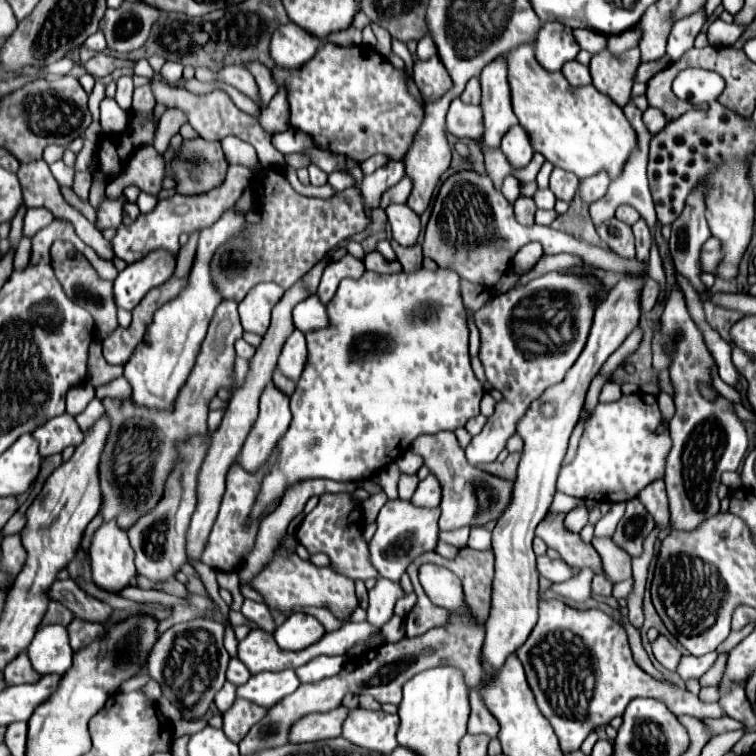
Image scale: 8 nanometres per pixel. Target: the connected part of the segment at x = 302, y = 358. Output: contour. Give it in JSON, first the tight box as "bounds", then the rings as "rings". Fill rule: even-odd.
{"bounds":[277,331,307,381],"rings":[[[293,331],[289,335],[289,339],[285,341],[283,349],[281,349],[281,355],[279,355],[279,363],[277,367],[283,371],[283,375],[287,375],[289,379],[297,381],[301,371],[305,369],[307,365],[307,341],[305,341],[305,335],[301,331]]]}

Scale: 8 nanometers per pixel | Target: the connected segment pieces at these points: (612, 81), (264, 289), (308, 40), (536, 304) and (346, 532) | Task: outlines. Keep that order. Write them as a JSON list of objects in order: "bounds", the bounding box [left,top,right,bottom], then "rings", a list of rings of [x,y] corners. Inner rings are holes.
[{"bounds":[589,47,639,107],"rings":[[[607,47],[591,57],[589,69],[593,77],[593,85],[609,95],[621,107],[631,97],[633,73],[639,65],[639,49],[633,47],[625,53],[613,55]]]},{"bounds":[239,283,285,337],"rings":[[[275,283],[255,285],[251,293],[247,293],[247,297],[239,303],[239,315],[241,315],[243,329],[263,337],[269,327],[271,309],[283,297],[283,293],[285,291]]]},{"bounds":[269,23,321,69],"rings":[[[287,23],[275,31],[269,45],[269,53],[277,67],[297,69],[317,53],[319,45],[321,45],[319,39],[315,39],[313,35],[309,37],[295,23]]]},{"bounds":[465,271,593,467],"rings":[[[563,271],[547,273],[521,289],[501,293],[475,313],[475,323],[481,333],[479,357],[485,367],[485,377],[505,399],[497,403],[489,423],[467,445],[465,457],[469,465],[477,467],[495,461],[505,449],[507,439],[515,433],[515,419],[547,387],[563,381],[563,375],[571,369],[579,351],[583,351],[583,343],[587,343],[591,319],[593,311],[587,307],[587,287]]]},{"bounds":[295,493,377,581],"rings":[[[323,493],[319,497],[317,507],[309,515],[305,515],[295,537],[309,551],[309,555],[325,553],[331,559],[331,567],[339,575],[349,577],[353,581],[365,581],[377,575],[371,571],[371,563],[367,563],[367,541],[363,537],[363,527],[363,511],[361,501],[357,497],[353,497],[351,493]]]}]

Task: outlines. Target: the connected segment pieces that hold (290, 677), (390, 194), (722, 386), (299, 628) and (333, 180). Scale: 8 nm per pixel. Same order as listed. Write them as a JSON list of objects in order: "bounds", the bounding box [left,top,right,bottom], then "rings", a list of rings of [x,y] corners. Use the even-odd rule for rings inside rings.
[{"bounds":[237,669,301,707],"rings":[[[293,669],[277,673],[257,673],[237,689],[237,695],[253,703],[273,707],[279,699],[291,695],[291,691],[295,691],[299,683],[301,681]]]},{"bounds":[381,179,411,209],"rings":[[[401,179],[395,187],[387,189],[383,195],[381,195],[381,209],[387,209],[389,203],[405,203],[407,201],[407,195],[411,191],[411,181],[409,179]]]},{"bounds":[713,367,742,403],"rings":[[[713,367],[713,375],[715,375],[715,388],[721,395],[734,403],[742,403],[740,394],[733,387],[727,385],[717,377],[717,369],[715,367]]]},{"bounds":[273,613,325,649],"rings":[[[293,613],[283,625],[279,625],[273,633],[277,645],[281,649],[303,649],[309,647],[315,639],[323,637],[325,627],[311,615]]]},{"bounds":[327,173,351,193],"rings":[[[331,173],[327,183],[335,189],[335,193],[339,193],[351,185],[351,179],[347,179],[347,175],[343,175],[343,173]]]}]

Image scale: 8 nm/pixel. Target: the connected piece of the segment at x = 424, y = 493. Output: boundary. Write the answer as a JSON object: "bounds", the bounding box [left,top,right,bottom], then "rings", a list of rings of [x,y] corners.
{"bounds":[411,475,441,509],"rings":[[[427,475],[427,479],[423,479],[417,487],[417,491],[411,497],[411,503],[417,507],[425,507],[425,509],[435,509],[439,507],[439,499],[441,499],[441,491],[439,491],[439,481],[433,475]]]}

